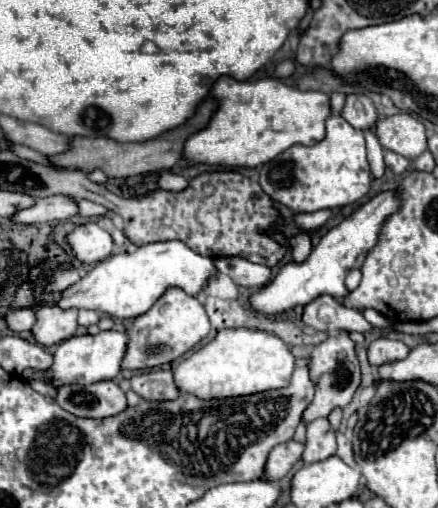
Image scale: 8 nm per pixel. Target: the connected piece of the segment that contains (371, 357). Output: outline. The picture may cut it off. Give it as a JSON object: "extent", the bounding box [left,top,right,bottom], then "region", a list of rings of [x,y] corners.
{"extent":[368,338,410,368],"region":[[[378,338],[368,346],[368,362],[376,368],[382,364],[404,360],[408,354],[410,354],[410,348],[400,340]]]}

